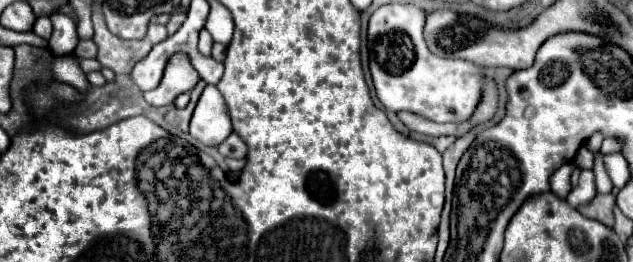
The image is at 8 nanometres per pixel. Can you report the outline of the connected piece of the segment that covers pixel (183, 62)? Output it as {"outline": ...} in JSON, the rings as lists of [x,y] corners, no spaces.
{"outline":[[[184,52],[172,54],[166,64],[162,82],[158,84],[158,88],[144,92],[144,98],[152,106],[168,106],[174,104],[176,96],[180,96],[182,92],[190,92],[198,84],[198,80],[200,76],[190,64],[190,58]]]}

